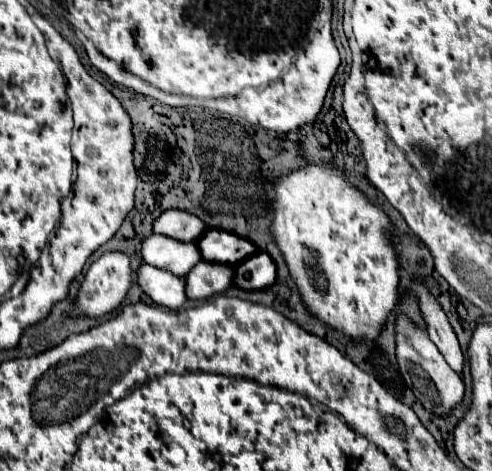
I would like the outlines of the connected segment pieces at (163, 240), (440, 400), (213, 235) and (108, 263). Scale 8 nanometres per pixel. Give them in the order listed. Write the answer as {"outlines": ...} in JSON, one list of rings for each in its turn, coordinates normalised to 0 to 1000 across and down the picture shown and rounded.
{"outlines":[[[[309,497],[289,518],[289,548],[305,565],[341,573],[358,586],[378,586],[411,552],[411,539],[398,518],[378,518],[333,497]]],[[[825,667],[805,671],[805,764],[825,820],[841,832],[866,870],[902,883],[943,845],[939,803],[911,777],[870,709],[854,701]]],[[[419,488],[415,505],[407,505],[407,531],[415,531],[415,552],[427,556],[459,556],[467,565],[492,556],[500,544],[520,535],[520,518],[500,514],[500,505],[484,505],[484,497],[467,497],[459,488]]],[[[244,531],[215,535],[195,556],[187,556],[183,569],[179,569],[179,582],[175,582],[175,590],[163,607],[163,628],[154,637],[154,667],[199,675],[199,671],[211,671],[211,667],[228,662],[256,633],[268,599],[272,599],[272,582],[268,582],[264,548]]]]}

